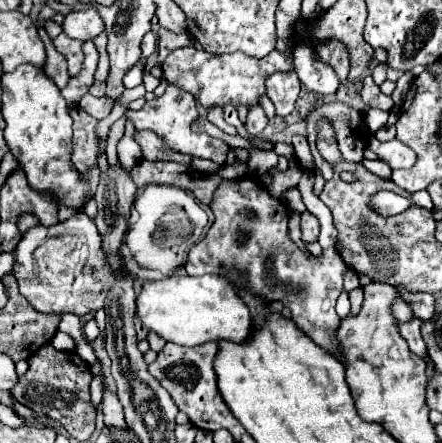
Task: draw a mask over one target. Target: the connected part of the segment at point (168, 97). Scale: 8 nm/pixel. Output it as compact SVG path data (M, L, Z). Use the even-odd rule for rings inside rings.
M173 84L167 86L167 92L161 98L153 98L151 102L145 102L145 106L141 110L137 110L137 112L131 112L131 110L127 112L127 118L135 124L137 130L155 132L175 152L189 154L193 158L207 158L207 160L213 160L217 164L225 164L229 146L223 140L213 138L213 136L209 136L205 132L193 132L191 126L197 120L197 116L199 116L199 112L197 112L193 96L183 92L181 88L177 88Z

